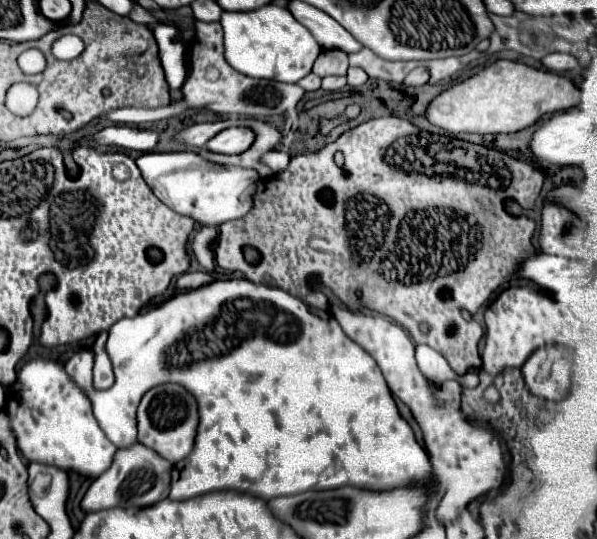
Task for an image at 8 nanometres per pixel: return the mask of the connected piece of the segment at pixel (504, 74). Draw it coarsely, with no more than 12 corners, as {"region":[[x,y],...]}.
{"region":[[499,59],[437,95],[449,133],[515,133],[579,105],[569,77]]}

